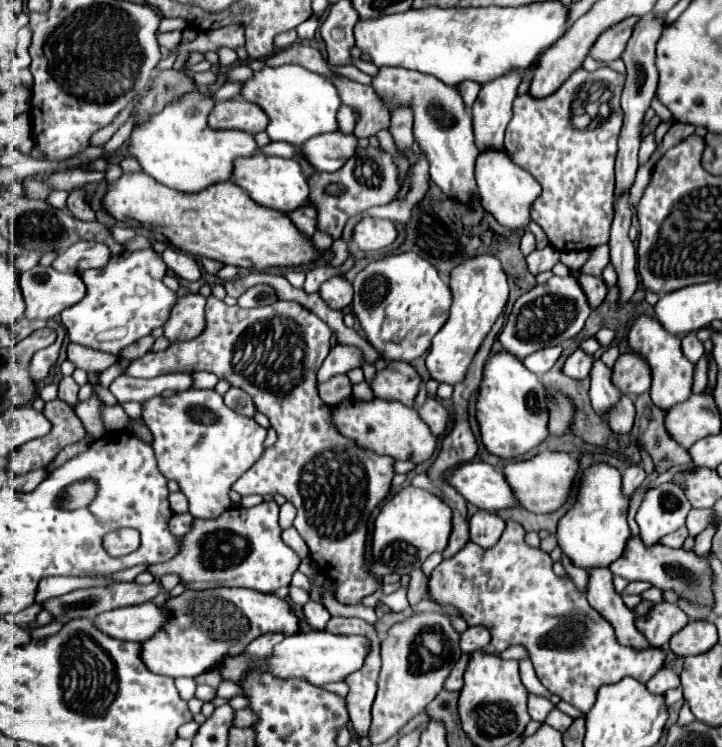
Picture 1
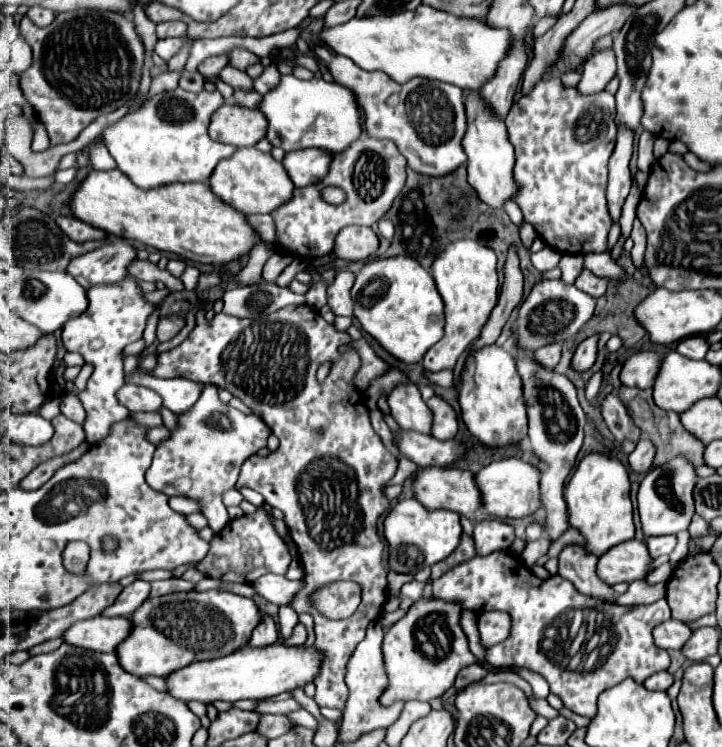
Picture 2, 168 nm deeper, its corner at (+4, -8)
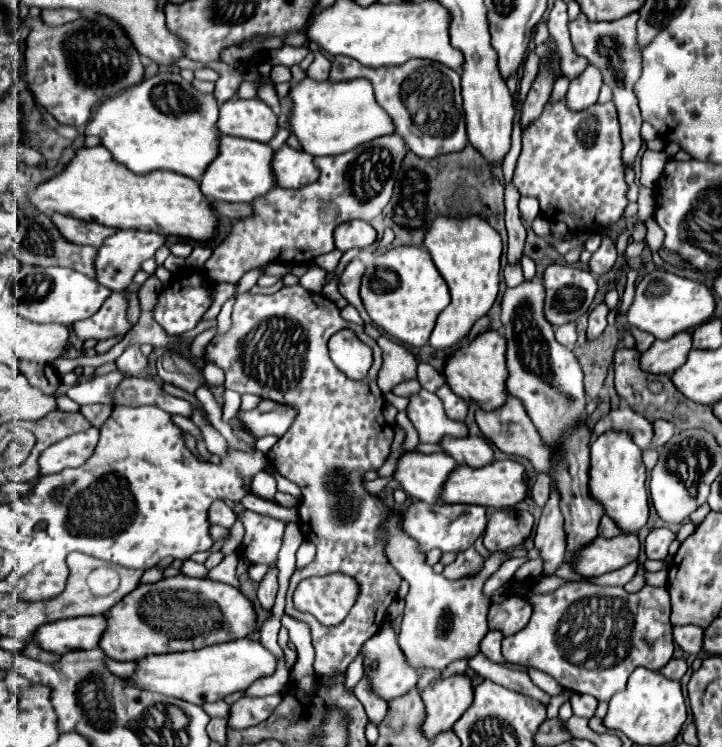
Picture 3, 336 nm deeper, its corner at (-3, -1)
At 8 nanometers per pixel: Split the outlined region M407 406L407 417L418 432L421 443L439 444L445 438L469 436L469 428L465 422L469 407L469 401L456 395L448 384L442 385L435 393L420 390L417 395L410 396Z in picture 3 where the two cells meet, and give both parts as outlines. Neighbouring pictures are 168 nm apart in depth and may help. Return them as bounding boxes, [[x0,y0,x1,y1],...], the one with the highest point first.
[[435,384,471,422],[407,390,469,444]]

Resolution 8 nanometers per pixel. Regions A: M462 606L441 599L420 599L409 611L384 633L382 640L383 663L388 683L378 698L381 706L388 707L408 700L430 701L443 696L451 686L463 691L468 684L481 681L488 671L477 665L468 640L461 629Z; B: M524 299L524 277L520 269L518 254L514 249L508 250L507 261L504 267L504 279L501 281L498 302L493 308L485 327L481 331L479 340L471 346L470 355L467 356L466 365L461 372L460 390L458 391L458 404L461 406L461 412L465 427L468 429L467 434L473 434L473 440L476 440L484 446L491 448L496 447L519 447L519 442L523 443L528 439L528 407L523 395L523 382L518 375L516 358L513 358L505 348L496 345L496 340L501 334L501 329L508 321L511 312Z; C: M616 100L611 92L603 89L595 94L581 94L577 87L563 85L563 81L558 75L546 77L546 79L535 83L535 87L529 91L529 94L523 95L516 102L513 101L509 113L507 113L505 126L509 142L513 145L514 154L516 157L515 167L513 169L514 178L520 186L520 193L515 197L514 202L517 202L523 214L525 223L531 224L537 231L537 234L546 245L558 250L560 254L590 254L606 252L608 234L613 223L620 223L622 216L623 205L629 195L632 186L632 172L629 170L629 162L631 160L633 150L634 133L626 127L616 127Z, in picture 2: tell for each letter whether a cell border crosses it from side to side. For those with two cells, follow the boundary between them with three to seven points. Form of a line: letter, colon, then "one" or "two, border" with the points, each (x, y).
A: two, border (476, 664), (470, 663), (465, 666), (456, 675), (454, 684)
B: two, border (495, 344), (485, 345), (471, 353)
C: two, border (618, 127), (615, 145), (607, 163), (608, 177), (605, 188), (608, 214), (614, 222)

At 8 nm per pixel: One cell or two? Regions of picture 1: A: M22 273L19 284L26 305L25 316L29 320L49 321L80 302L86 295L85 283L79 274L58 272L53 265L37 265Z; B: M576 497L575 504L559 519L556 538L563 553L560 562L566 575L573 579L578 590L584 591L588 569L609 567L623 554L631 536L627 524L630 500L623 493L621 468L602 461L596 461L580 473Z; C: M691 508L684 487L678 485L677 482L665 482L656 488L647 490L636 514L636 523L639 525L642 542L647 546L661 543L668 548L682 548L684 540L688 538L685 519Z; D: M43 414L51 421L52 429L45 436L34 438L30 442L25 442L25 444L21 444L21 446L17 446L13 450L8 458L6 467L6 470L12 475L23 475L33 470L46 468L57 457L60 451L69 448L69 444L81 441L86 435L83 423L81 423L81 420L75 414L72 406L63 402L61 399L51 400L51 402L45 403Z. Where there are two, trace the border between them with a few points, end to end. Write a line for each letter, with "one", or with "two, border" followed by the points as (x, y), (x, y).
A: one
B: two, border (563, 554), (575, 566), (585, 571)
C: two, border (684, 527), (679, 527), (665, 534), (659, 540), (660, 542)
D: one

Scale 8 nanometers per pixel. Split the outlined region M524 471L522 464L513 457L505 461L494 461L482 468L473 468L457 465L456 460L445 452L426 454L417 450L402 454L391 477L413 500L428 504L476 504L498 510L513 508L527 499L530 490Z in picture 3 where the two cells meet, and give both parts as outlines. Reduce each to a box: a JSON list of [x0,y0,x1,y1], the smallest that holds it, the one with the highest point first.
[[392,451,457,504],[440,457,530,510]]

